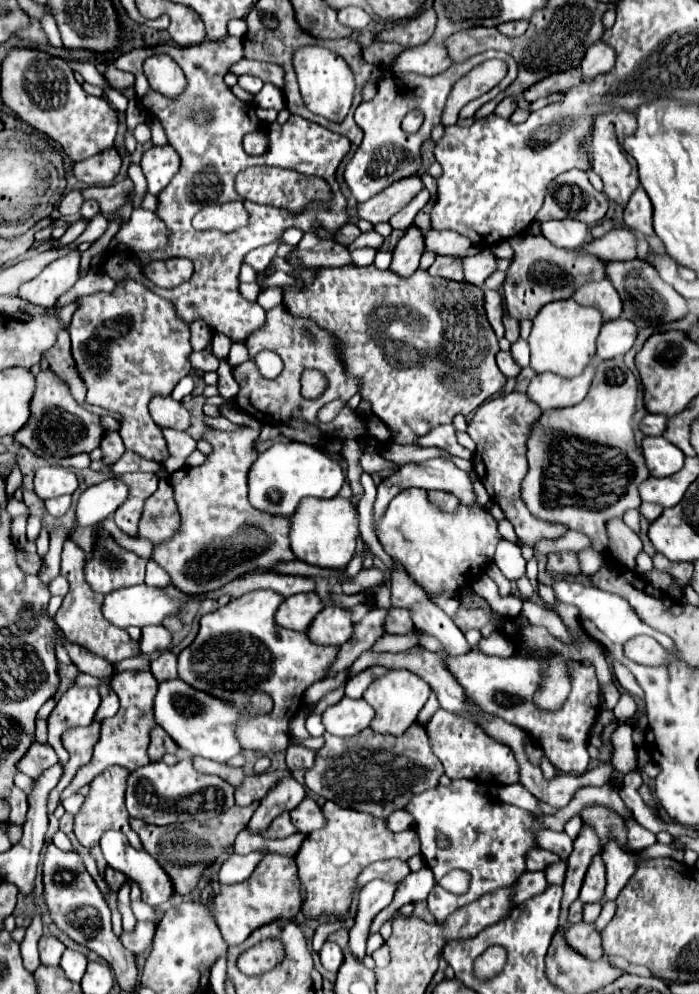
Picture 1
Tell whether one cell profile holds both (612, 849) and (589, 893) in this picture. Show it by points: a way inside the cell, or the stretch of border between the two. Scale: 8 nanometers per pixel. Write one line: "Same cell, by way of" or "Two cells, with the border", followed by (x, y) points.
Two cells, with the border (600, 903), (603, 899), (607, 885), (606, 866), (605, 861), (601, 856), (601, 852)

